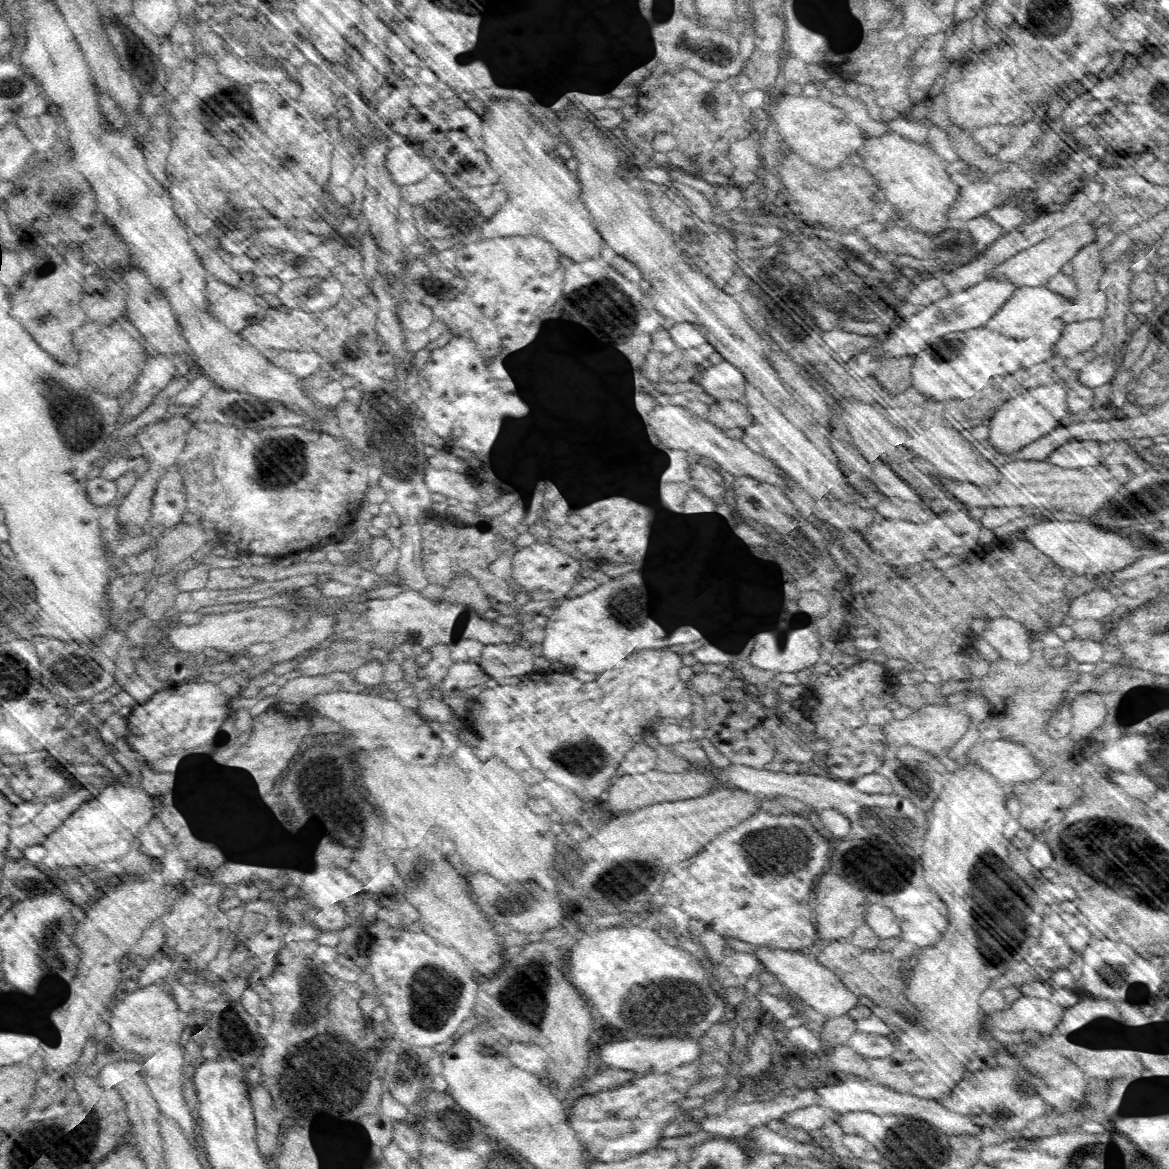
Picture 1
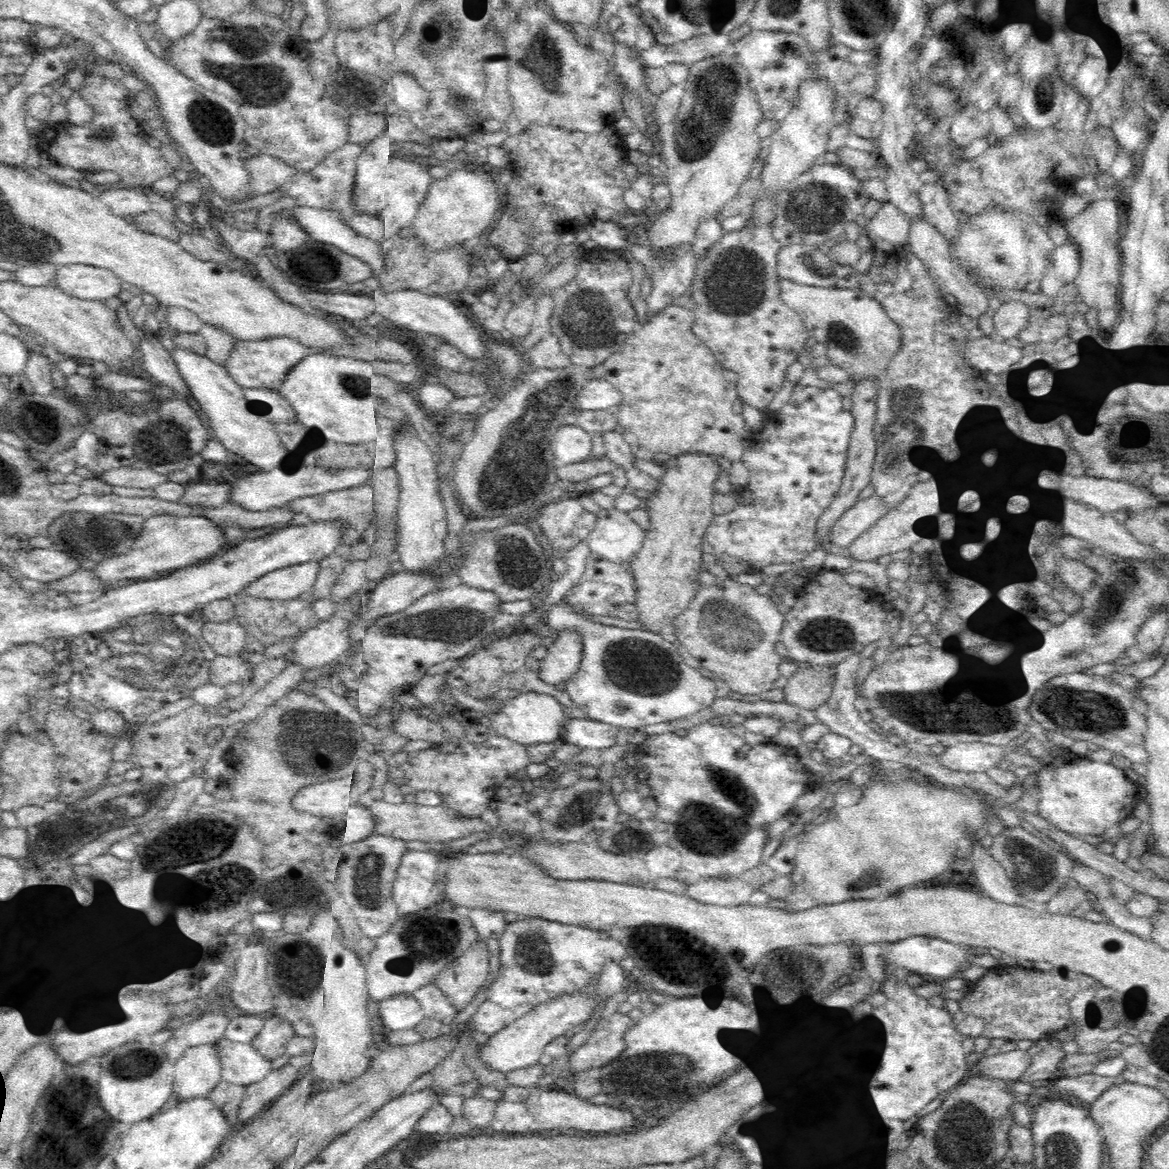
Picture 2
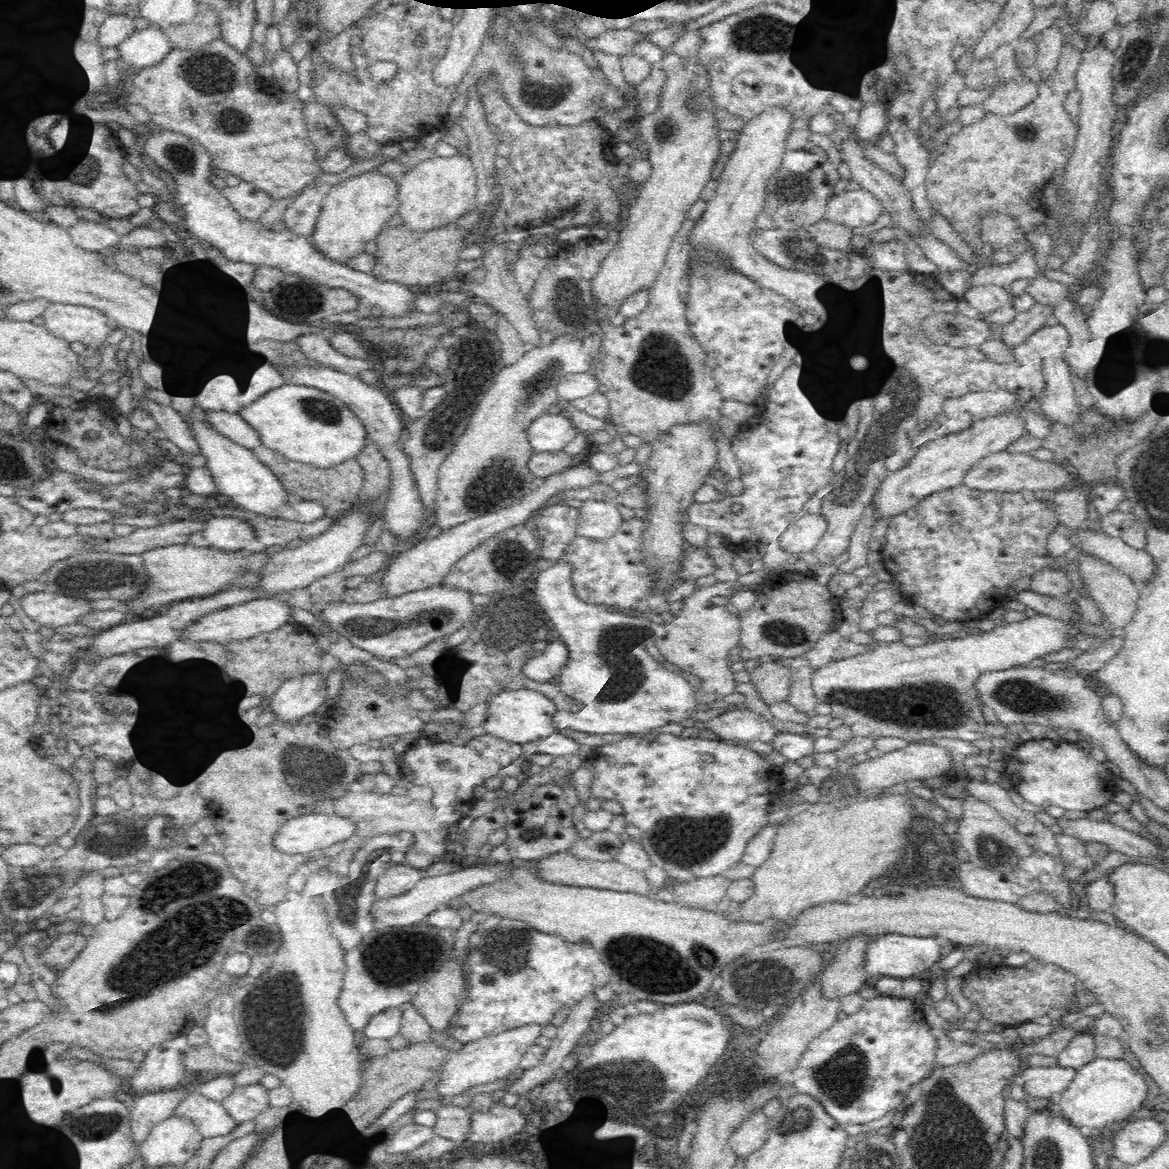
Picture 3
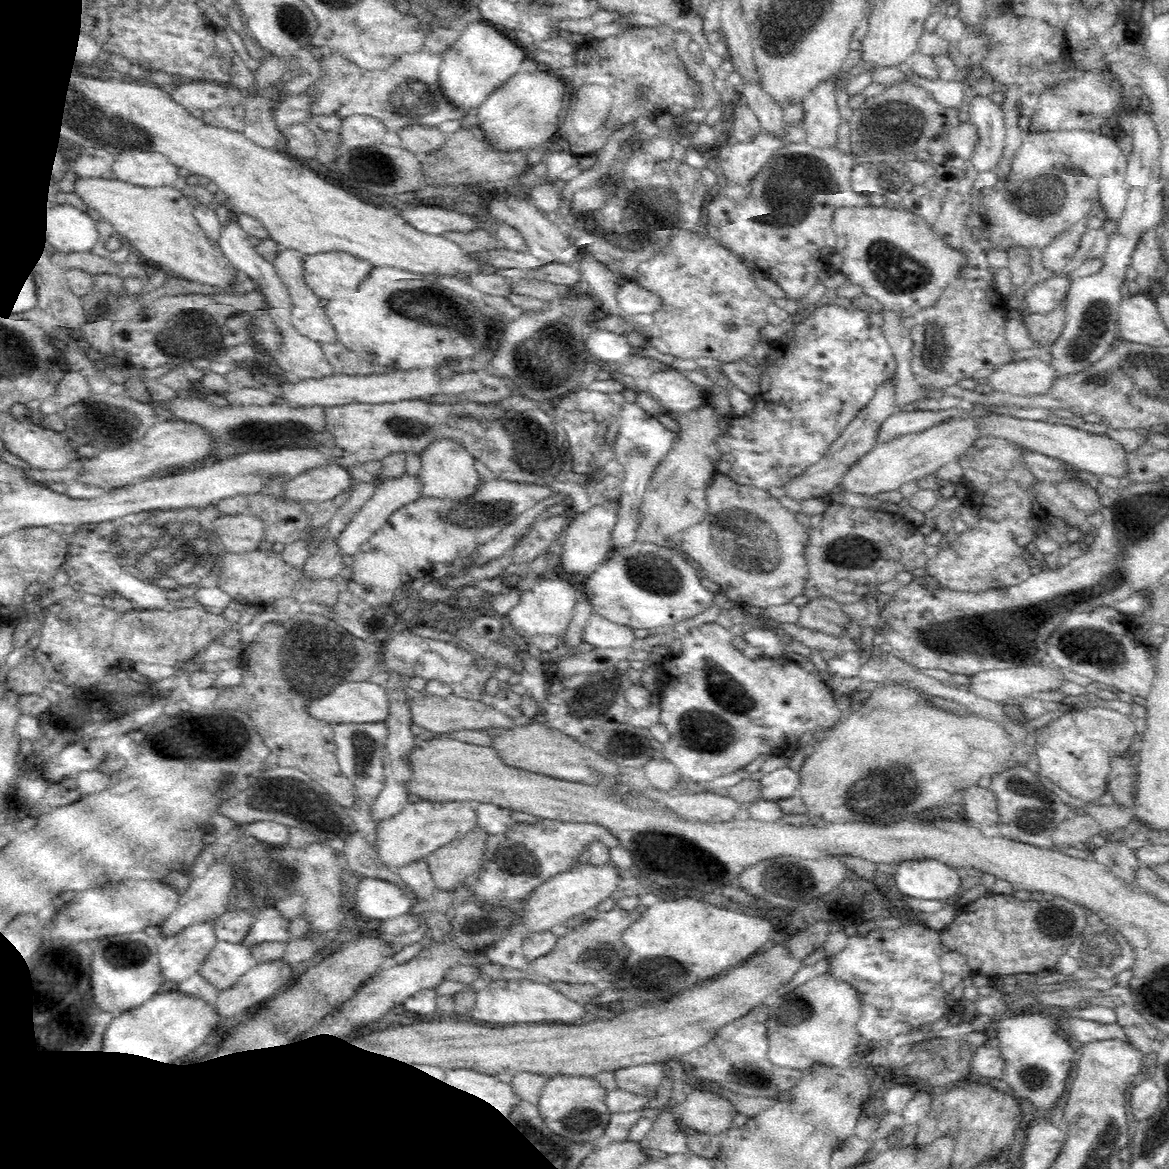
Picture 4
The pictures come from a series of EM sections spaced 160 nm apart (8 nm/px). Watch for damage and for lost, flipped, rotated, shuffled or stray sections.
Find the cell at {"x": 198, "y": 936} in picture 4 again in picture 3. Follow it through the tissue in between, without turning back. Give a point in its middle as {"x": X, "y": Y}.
{"x": 174, "y": 1142}

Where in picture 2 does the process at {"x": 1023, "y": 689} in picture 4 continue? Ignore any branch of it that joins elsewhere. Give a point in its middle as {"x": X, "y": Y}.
{"x": 978, "y": 758}

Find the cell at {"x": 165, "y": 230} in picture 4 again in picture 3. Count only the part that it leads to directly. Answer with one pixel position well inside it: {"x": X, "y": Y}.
{"x": 20, "y": 348}

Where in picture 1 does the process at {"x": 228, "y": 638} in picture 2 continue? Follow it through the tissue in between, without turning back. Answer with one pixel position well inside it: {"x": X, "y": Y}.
{"x": 1097, "y": 605}

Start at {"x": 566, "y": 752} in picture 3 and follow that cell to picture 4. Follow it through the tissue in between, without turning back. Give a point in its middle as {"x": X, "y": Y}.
{"x": 598, "y": 632}

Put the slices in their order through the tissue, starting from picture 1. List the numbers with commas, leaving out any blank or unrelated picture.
1, 3, 2, 4

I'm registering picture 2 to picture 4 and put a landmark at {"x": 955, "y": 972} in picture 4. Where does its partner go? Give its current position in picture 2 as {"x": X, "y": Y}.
{"x": 976, "y": 1039}

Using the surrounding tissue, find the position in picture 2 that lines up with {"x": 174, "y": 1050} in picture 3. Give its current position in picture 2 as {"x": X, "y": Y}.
{"x": 195, "y": 1000}

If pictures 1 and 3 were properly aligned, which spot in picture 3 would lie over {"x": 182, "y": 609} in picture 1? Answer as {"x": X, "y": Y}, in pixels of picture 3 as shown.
{"x": 1054, "y": 670}

